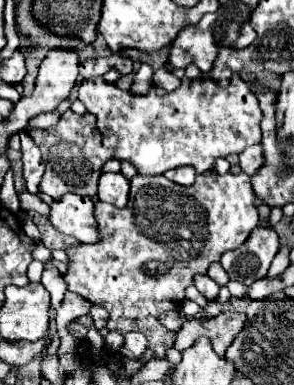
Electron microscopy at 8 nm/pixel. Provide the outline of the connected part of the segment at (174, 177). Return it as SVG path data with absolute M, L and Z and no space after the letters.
M178 167L178 169L170 169L164 173L166 179L174 181L174 183L180 183L180 185L192 185L194 179L196 179L196 173L192 171L192 167Z

